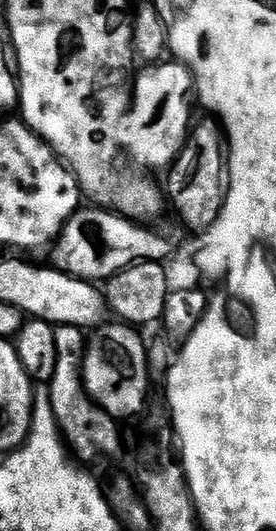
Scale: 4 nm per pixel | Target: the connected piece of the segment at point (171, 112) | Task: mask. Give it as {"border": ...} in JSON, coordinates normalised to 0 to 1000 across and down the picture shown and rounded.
{"border":[[[641,113],[576,115],[569,121],[543,121],[525,126],[529,134],[504,137],[478,154],[478,190],[471,196],[467,209],[449,224],[449,275],[460,284],[471,282],[518,305],[529,313],[591,313],[591,316],[612,315],[627,307],[630,299],[645,296],[645,288],[674,277],[678,258],[696,243],[696,228],[688,230],[688,192],[696,200],[696,179],[707,175],[703,147],[688,141],[685,132]]]}

